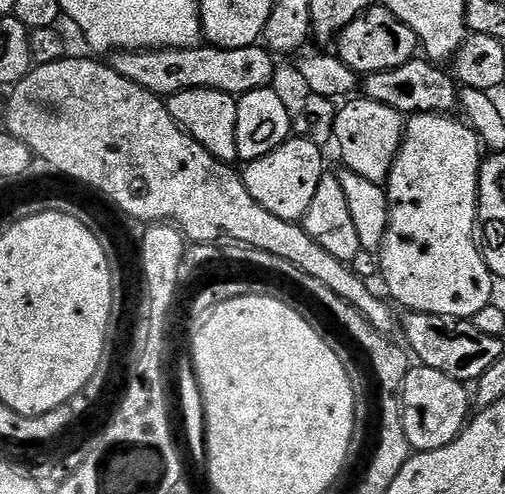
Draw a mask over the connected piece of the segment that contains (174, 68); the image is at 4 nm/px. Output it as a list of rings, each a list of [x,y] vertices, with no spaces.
[[[201,44],[190,48],[165,50],[117,50],[111,55],[110,65],[118,76],[146,88],[157,96],[171,96],[190,88],[210,88],[239,96],[255,90],[267,90],[276,78],[276,62],[271,50],[263,45],[223,50]]]

